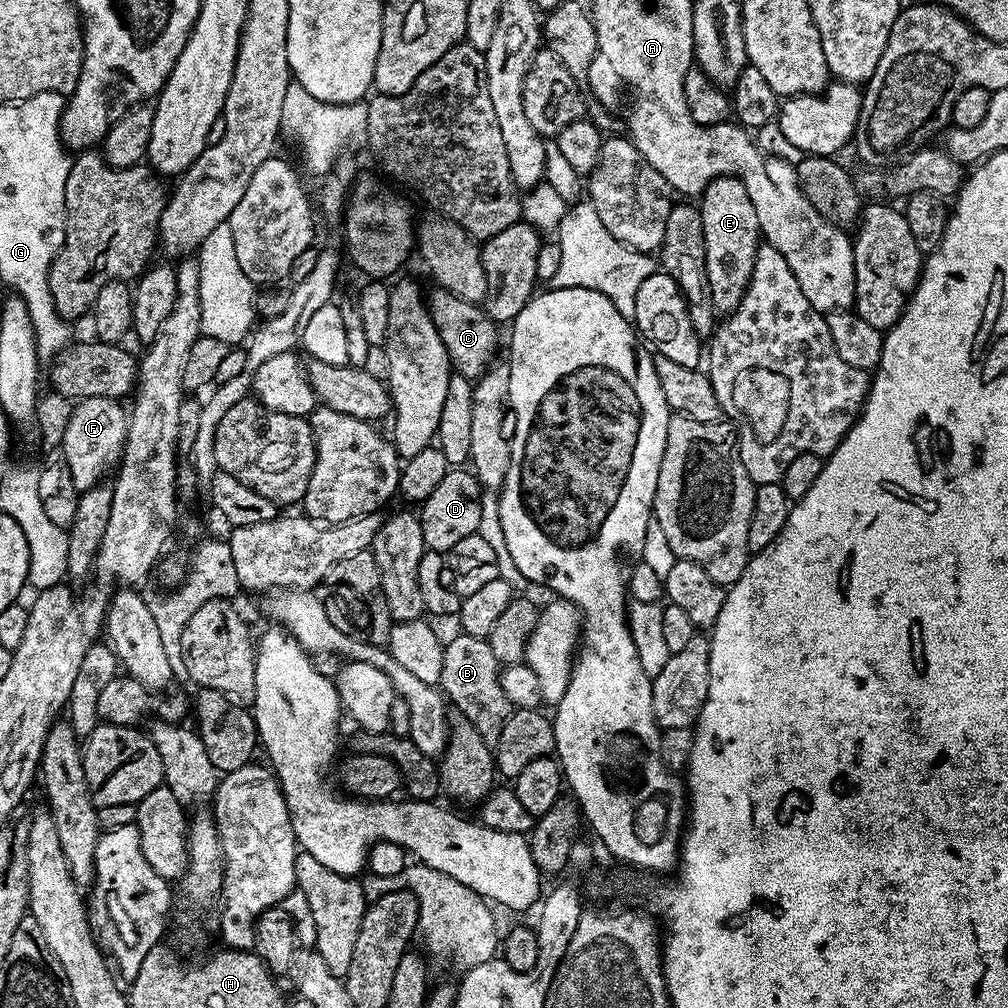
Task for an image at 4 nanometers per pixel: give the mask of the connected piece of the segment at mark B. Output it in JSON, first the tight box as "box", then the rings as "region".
{"box":[439,634,514,746],"region":[[[456,634],[452,641],[449,639],[444,645],[439,687],[447,703],[461,712],[470,726],[482,734],[483,740],[493,746],[498,738],[502,738],[502,728],[514,711],[510,698],[506,698],[506,690],[502,690],[501,671],[502,665],[494,658],[494,650],[490,650],[485,637]]]}

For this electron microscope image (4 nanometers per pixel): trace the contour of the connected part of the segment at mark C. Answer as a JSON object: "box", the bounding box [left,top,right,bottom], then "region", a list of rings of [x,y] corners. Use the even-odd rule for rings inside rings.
{"box":[428,286,498,382],"region":[[[436,286],[433,289],[428,296],[429,316],[438,330],[438,336],[442,338],[442,344],[446,346],[448,361],[452,363],[455,375],[464,376],[467,380],[475,382],[484,372],[487,372],[489,366],[497,359],[496,331],[498,331],[498,326],[494,320],[485,315],[481,305],[468,303],[445,288]]]}

